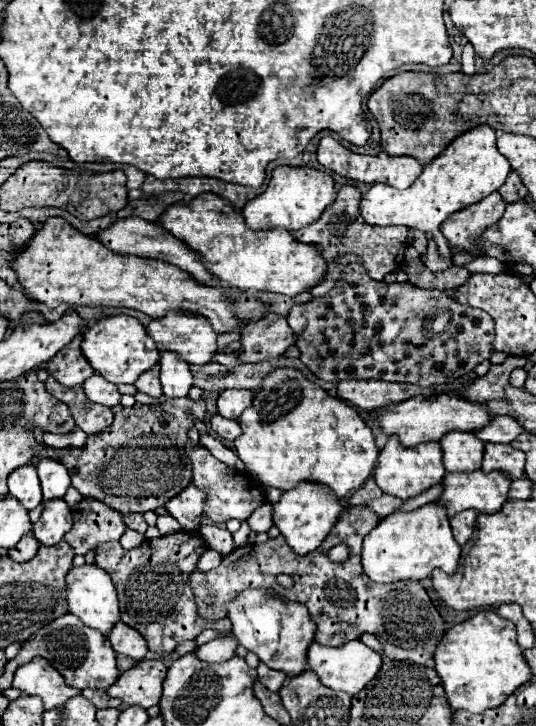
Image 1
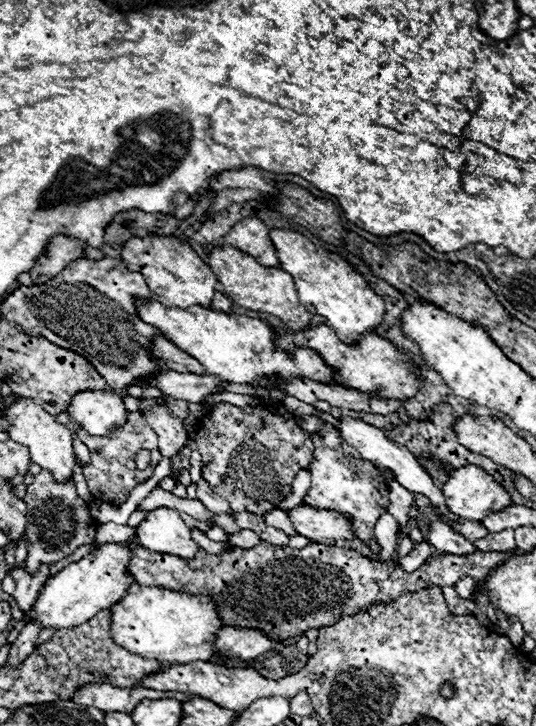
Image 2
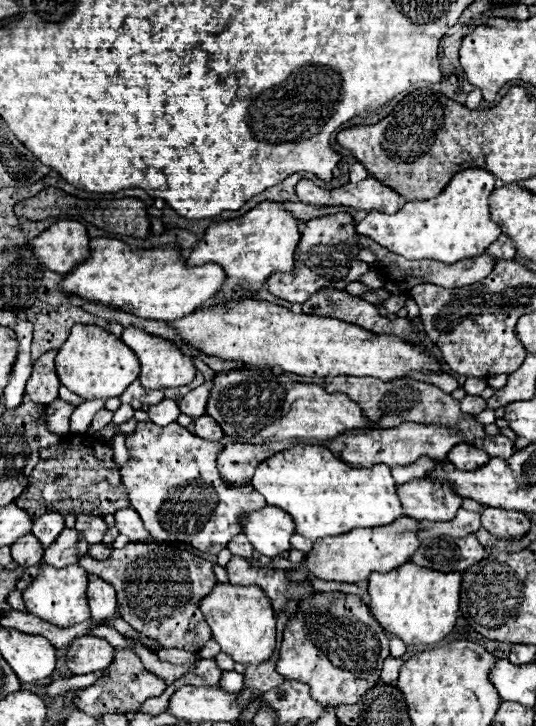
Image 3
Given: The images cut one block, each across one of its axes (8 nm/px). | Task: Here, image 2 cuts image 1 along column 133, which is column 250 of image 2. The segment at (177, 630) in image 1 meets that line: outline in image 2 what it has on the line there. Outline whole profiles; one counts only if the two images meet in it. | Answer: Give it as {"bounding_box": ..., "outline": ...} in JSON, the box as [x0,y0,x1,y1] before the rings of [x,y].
{"bounding_box":[130,540,520,640],"outline":[[[262,540],[256,548],[230,548],[218,556],[206,554],[200,548],[200,554],[190,562],[170,554],[156,554],[134,544],[130,574],[140,586],[162,586],[190,594],[214,594],[226,626],[258,628],[276,640],[288,640],[304,634],[308,628],[330,626],[374,600],[390,602],[400,594],[416,592],[426,586],[454,586],[462,576],[484,580],[494,568],[502,566],[516,554],[520,554],[518,548],[496,554],[480,554],[480,550],[476,550],[464,558],[456,558],[454,554],[434,554],[418,570],[406,574],[396,562],[370,560],[354,550],[336,546],[332,546],[330,554],[330,546],[316,542],[294,550]]]}

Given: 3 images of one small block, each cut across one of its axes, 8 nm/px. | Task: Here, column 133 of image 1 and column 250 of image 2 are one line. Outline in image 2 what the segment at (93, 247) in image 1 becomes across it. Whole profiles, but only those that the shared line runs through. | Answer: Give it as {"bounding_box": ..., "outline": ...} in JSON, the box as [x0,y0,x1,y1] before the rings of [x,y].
{"bounding_box":[206,244,312,332],"outline":[[[226,244],[210,250],[206,264],[212,268],[218,282],[222,284],[224,296],[230,298],[232,302],[236,302],[238,306],[250,308],[256,312],[274,314],[274,316],[282,318],[282,322],[288,328],[292,328],[294,332],[304,330],[308,326],[308,322],[312,320],[312,314],[298,302],[294,280],[282,268],[266,268],[266,266],[258,264],[252,256],[244,254],[242,250],[238,250],[234,246],[226,246]]]}

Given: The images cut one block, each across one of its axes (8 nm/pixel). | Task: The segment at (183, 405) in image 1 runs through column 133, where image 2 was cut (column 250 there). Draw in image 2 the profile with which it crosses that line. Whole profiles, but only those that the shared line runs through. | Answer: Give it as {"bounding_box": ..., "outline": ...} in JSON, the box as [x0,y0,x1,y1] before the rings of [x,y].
{"bounding_box":[172,404,314,514],"outline":[[[218,404],[210,414],[202,416],[196,430],[198,440],[188,440],[188,446],[180,450],[172,458],[172,466],[178,472],[180,468],[190,468],[190,452],[198,448],[202,452],[202,478],[212,486],[212,490],[224,498],[234,512],[252,512],[252,514],[266,514],[274,510],[284,498],[292,494],[292,480],[298,470],[306,468],[312,462],[314,444],[306,430],[296,424],[296,416],[286,414],[272,414],[268,408],[252,408],[252,406],[232,406],[232,404]]]}

